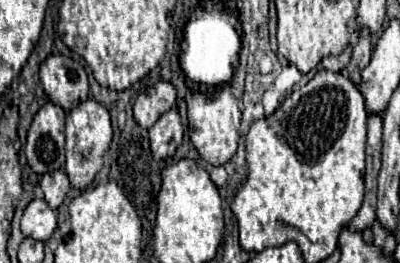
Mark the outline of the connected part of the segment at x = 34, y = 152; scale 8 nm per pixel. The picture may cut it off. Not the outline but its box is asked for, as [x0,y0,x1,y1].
[26,101,64,173]

